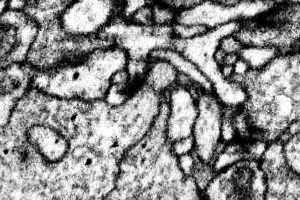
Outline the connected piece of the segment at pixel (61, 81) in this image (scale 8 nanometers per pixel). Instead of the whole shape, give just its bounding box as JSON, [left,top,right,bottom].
[31,47,129,101]

